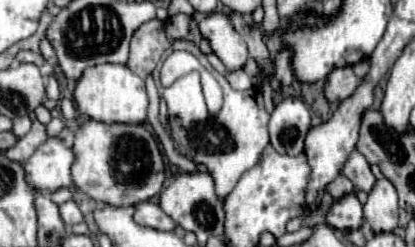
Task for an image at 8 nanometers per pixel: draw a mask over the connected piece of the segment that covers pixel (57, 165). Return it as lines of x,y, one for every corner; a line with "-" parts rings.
49,138
23,164
25,180
29,188
37,192
55,192
71,184
71,164
73,150
69,150
63,140

